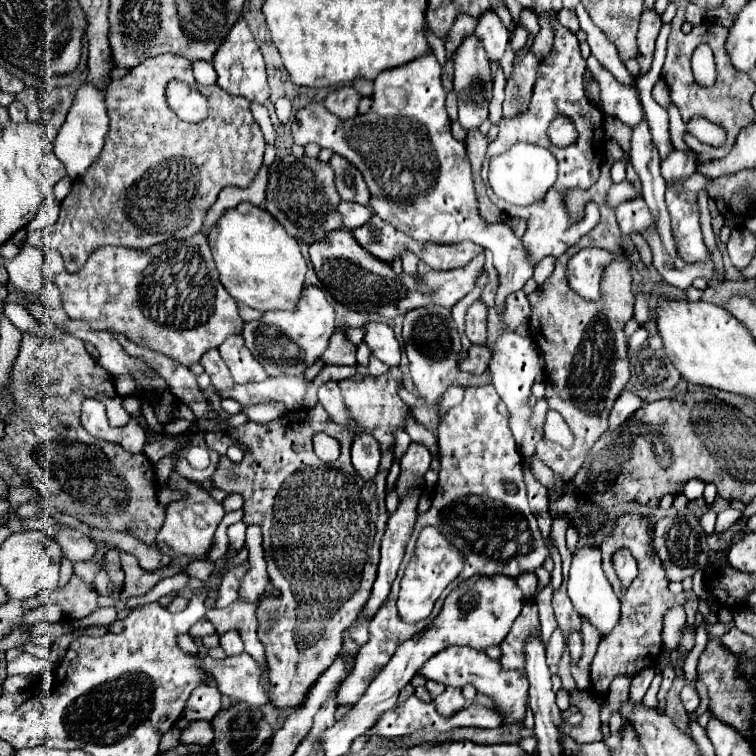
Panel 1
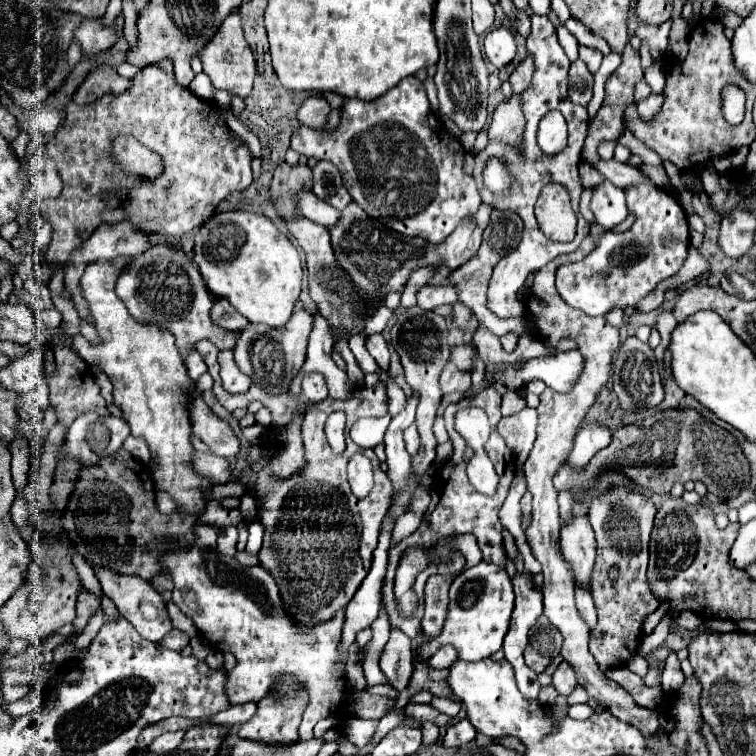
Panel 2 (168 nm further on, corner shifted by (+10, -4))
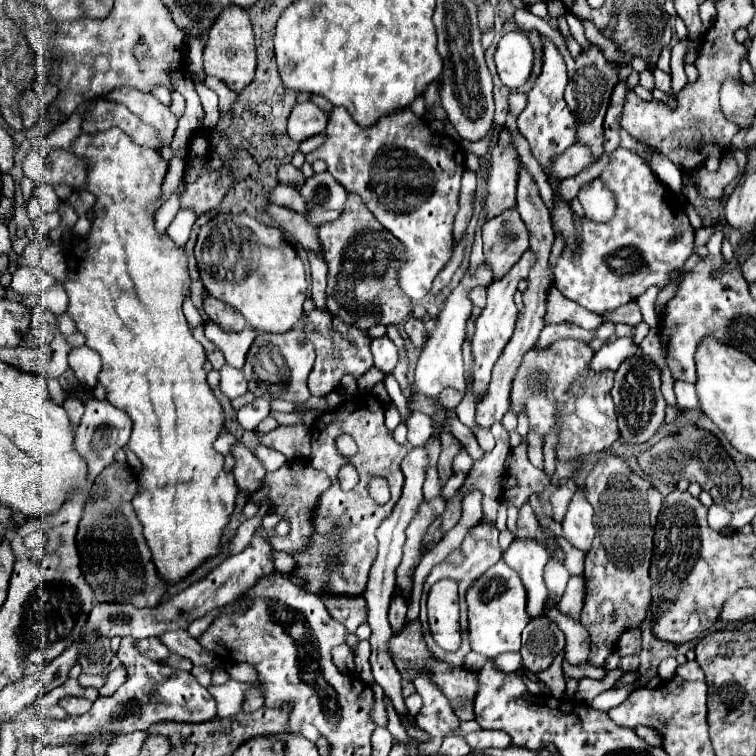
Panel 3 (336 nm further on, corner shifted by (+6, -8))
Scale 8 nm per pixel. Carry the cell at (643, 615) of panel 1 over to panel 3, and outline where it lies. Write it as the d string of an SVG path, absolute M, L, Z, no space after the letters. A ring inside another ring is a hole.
M610 452L600 454L596 466L588 472L584 492L594 506L596 536L590 552L586 554L586 600L580 620L590 632L590 662L594 666L602 666L614 652L618 636L628 628L638 628L650 608L652 582L648 568L662 494L652 480L634 474L626 460Z

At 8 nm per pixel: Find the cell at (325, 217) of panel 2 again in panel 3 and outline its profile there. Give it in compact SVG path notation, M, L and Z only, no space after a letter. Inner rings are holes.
M276 184L276 188L270 192L270 202L278 204L278 206L284 206L284 208L290 208L298 214L306 212L306 204L304 204L298 188L294 188L294 186Z

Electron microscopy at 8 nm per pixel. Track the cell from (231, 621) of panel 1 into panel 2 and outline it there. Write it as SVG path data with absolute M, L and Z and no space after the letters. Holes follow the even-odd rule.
M196 522L194 532L198 540L192 546L170 548L162 554L162 568L170 572L174 580L172 602L194 622L198 634L206 638L214 650L232 652L236 656L238 668L228 672L226 682L230 704L260 702L280 676L294 674L310 694L298 728L300 738L312 738L316 722L330 714L348 718L348 714L344 714L344 680L332 672L332 664L338 660L336 648L340 644L344 612L336 612L334 620L314 628L296 626L282 608L274 578L262 566L242 566L238 560L222 556L216 548L218 530L214 524Z

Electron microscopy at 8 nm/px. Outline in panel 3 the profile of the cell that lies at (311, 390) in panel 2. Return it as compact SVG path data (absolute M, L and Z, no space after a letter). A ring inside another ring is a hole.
M314 308L306 318L304 318L304 328L308 340L316 348L316 362L308 378L308 388L312 396L328 396L336 386L340 386L340 380L344 374L350 370L360 370L360 376L368 372L374 362L372 362L372 352L370 352L370 338L368 330L354 328L352 324L346 324L338 320L328 308Z

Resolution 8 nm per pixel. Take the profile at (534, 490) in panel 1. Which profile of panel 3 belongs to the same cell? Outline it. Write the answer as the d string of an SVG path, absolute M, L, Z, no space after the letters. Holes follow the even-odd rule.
M524 504L520 508L520 514L518 514L518 530L514 532L516 538L526 538L526 536L534 536L538 538L542 544L544 544L544 534L542 534L542 528L534 516L534 510L530 504Z

